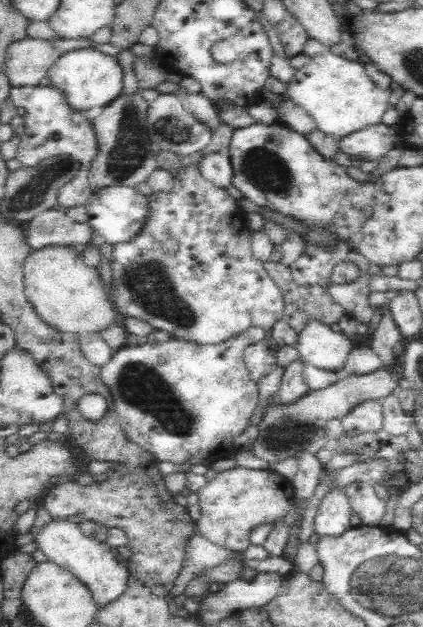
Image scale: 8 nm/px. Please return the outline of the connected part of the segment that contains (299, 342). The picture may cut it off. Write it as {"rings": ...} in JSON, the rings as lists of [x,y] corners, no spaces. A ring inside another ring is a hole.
{"rings":[[[308,319],[297,331],[294,343],[302,361],[327,371],[340,371],[352,346],[344,332],[334,332],[320,319]]]}

